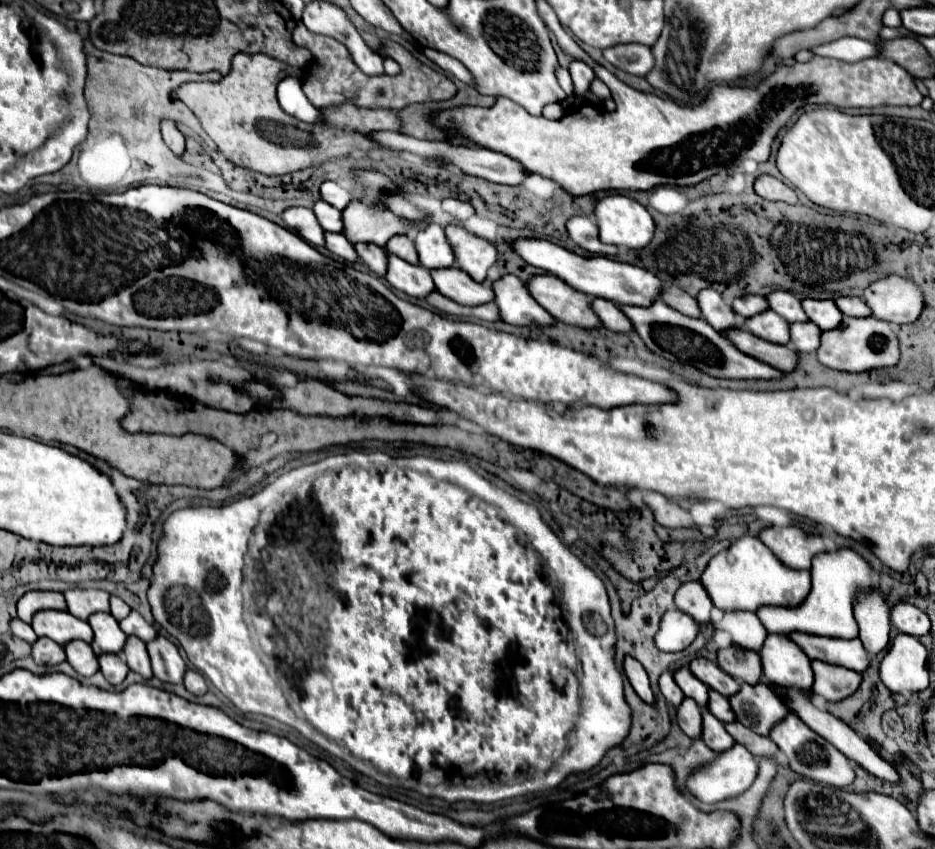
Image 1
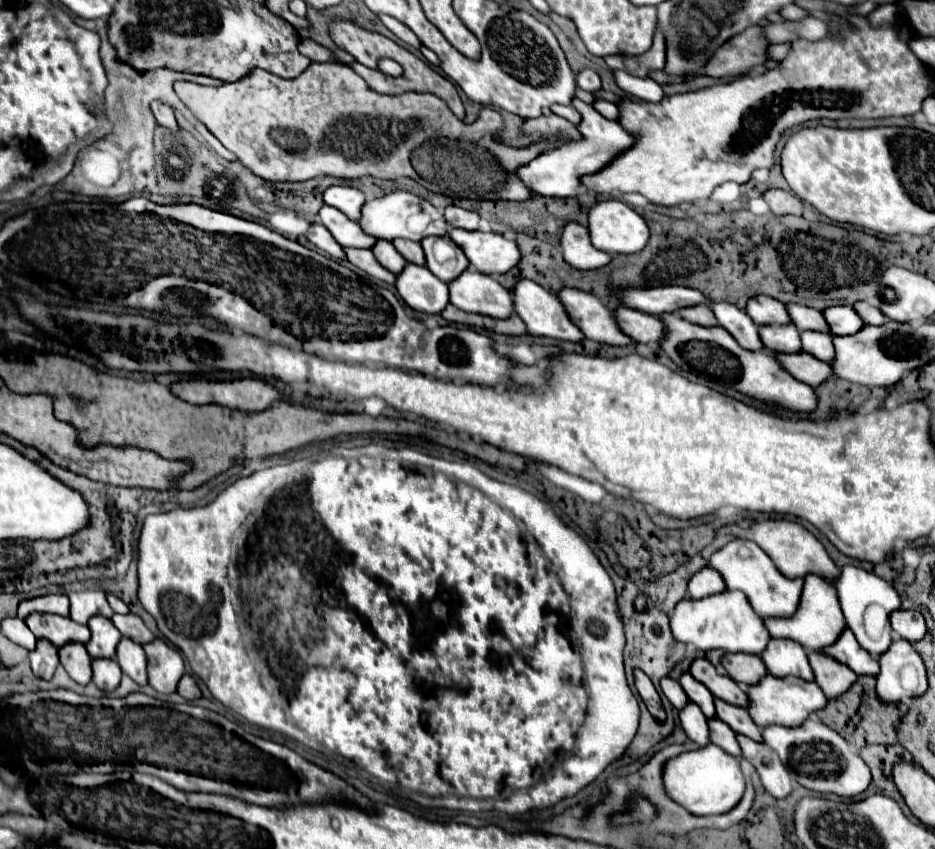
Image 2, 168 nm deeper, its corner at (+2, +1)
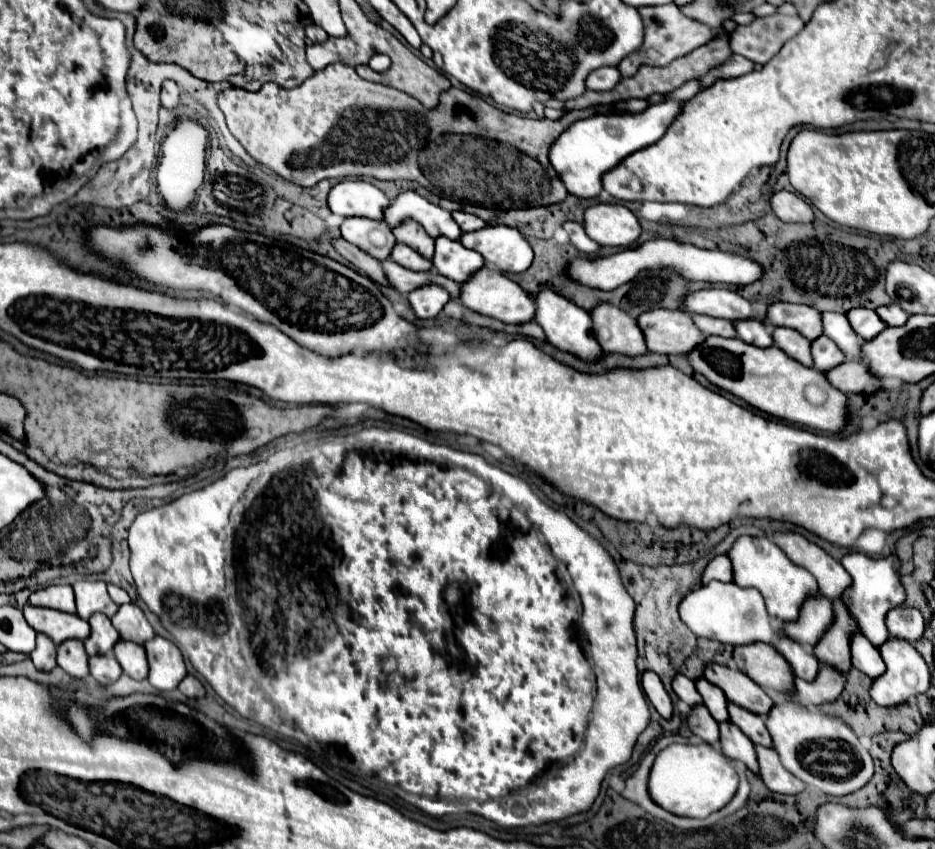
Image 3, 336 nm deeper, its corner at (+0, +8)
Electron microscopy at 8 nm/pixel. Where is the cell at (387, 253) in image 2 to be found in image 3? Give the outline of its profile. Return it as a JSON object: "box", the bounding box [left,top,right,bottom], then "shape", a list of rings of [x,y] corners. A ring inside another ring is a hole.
{"box":[391,243,433,271],"shape":[[[397,243],[393,253],[391,253],[391,259],[399,265],[403,265],[405,269],[411,269],[411,271],[429,271],[433,267],[431,259],[425,259],[423,255],[419,255],[417,251],[413,251],[411,247],[403,245],[403,243]]]}

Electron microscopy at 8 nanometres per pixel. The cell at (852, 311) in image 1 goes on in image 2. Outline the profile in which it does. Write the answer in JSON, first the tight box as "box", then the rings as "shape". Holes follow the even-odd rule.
{"box":[853,302,885,326],"shape":[[[855,302],[853,308],[857,310],[857,314],[861,314],[861,318],[863,318],[865,324],[877,324],[879,326],[879,324],[885,322],[885,316],[881,314],[881,310],[875,308],[875,306],[871,306],[869,302]]]}

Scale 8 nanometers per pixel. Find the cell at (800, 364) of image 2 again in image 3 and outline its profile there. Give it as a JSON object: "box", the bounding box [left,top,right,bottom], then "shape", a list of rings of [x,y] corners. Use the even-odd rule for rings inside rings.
{"box":[825,359,883,395],"shape":[[[847,359],[839,367],[825,373],[829,383],[843,393],[873,395],[883,389],[881,379],[877,379],[863,359]]]}

